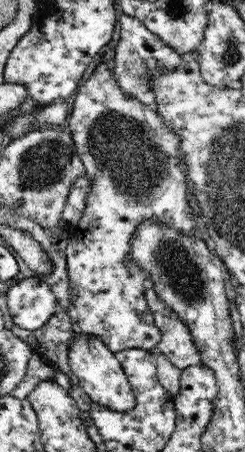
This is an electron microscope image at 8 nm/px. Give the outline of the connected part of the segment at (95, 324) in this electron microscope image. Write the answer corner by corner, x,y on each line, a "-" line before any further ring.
99,64
95,67
92,75
77,91
72,107
74,108
72,109
71,117
69,117
70,133
72,133
73,141
76,142
76,149
79,149
80,160
84,162
85,176
92,179
90,190
85,198
86,208
83,210
83,215
77,223
78,230
73,233
73,237
67,241
67,247
65,247
65,262
68,269
72,304
78,311
78,323
80,324
81,333
96,334
115,354
124,349
151,350
161,341
161,332
156,326
155,316
145,299
145,289
149,287
149,278
145,275
145,270
137,266
135,260
131,258
131,239
137,226
141,225
143,221
147,221
147,219
153,219
153,217
156,217
156,221
168,222
169,225
180,229
182,233
195,233
195,229
197,229
195,225
197,225
199,219
195,218
187,198
187,193
189,193
189,185
185,183
187,170
179,157
179,143
181,143
181,140
178,139
175,132
171,131
171,128
165,127
165,124
161,121
161,116
157,115
155,106
143,104
139,100
133,100
125,95
107,64

